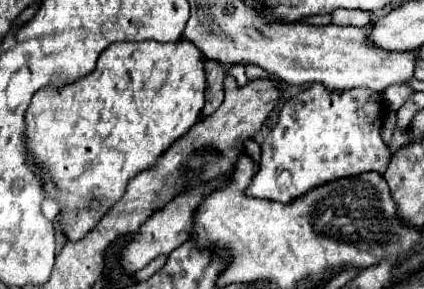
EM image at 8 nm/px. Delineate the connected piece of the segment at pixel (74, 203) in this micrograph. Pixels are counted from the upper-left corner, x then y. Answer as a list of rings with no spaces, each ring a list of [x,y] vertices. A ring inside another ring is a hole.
[[[157,41],[117,43],[101,53],[95,71],[87,77],[63,89],[45,87],[33,95],[25,113],[27,165],[37,171],[41,185],[53,181],[57,187],[57,205],[61,207],[59,229],[67,241],[83,239],[101,221],[107,207],[123,197],[125,185],[137,173],[151,169],[173,141],[193,127],[205,103],[203,67],[205,61],[201,61],[201,51],[189,41],[169,45]]]

